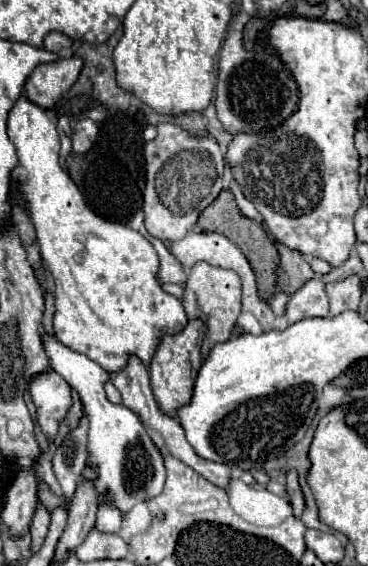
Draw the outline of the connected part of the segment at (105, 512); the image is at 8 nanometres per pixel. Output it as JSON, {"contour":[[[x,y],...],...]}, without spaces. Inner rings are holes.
{"contour":[[[101,503],[101,507],[97,509],[97,521],[95,521],[95,529],[99,533],[117,533],[121,527],[121,513],[117,509],[113,509],[107,503]]]}

